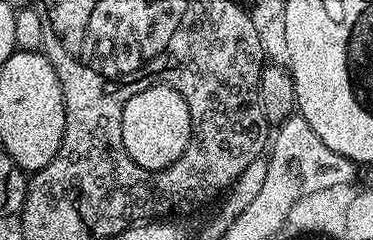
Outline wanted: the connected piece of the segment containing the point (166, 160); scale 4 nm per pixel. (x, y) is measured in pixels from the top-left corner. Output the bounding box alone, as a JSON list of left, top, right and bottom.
[122,83,192,171]

